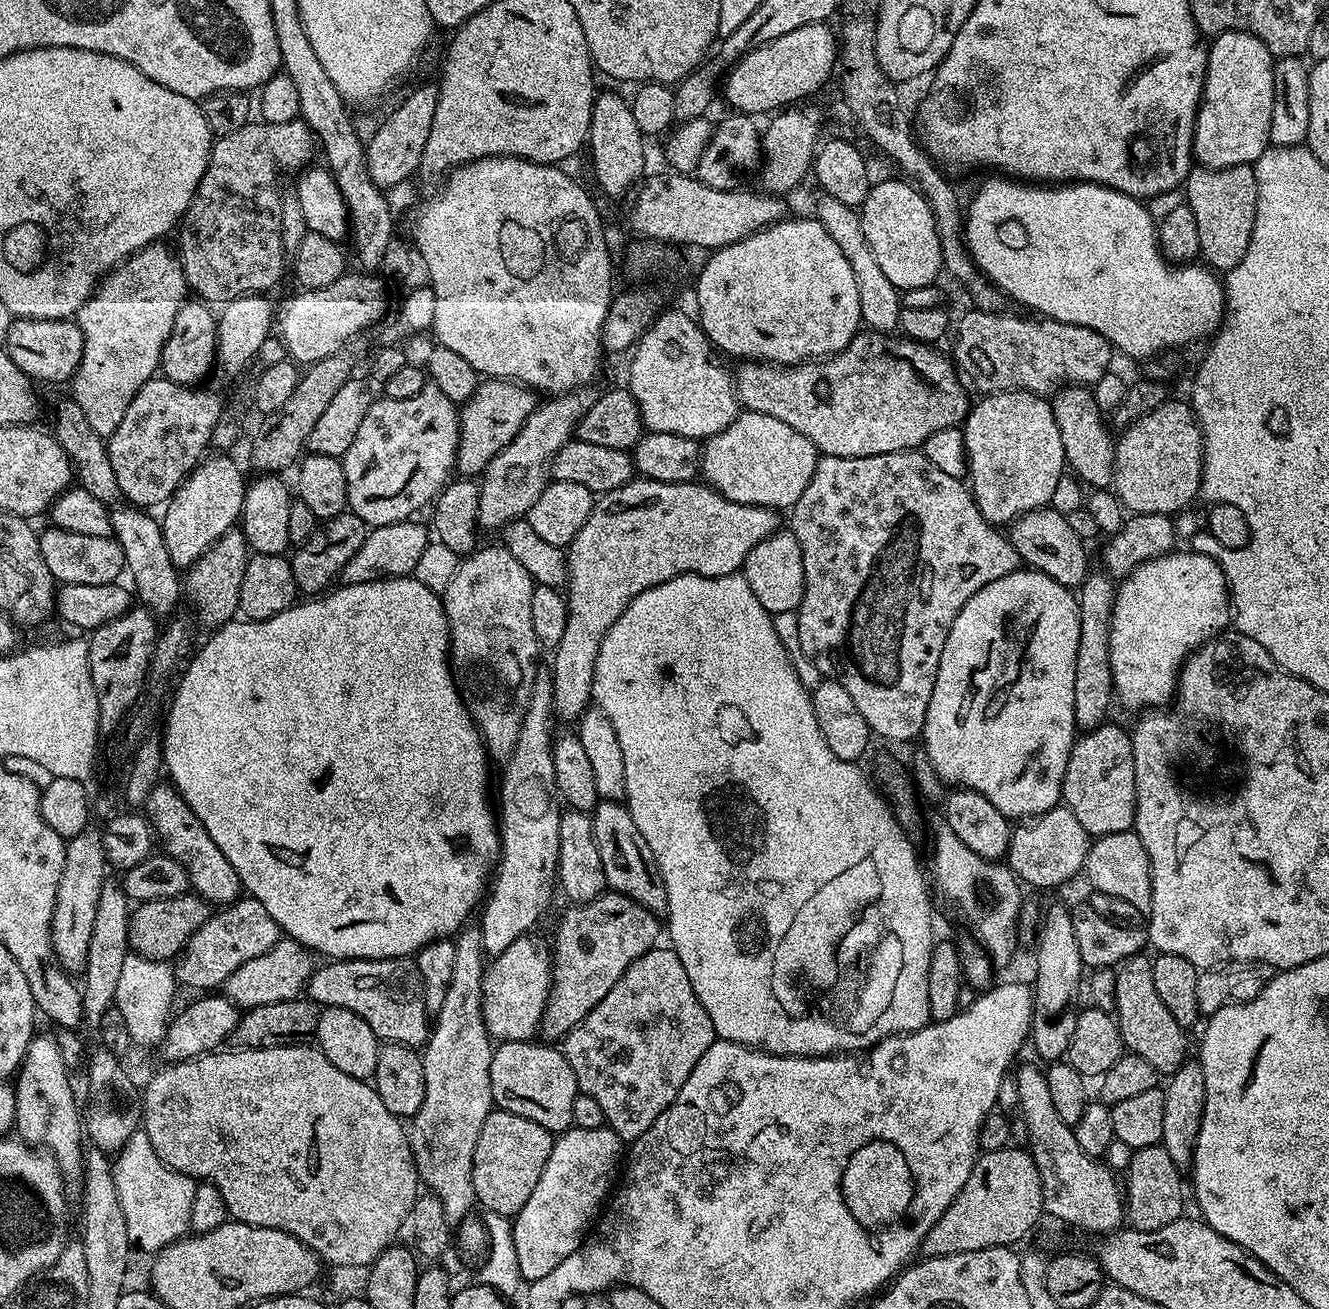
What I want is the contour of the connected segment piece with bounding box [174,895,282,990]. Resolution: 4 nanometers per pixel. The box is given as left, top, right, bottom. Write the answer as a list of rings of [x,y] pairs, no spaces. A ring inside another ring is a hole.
[[[245,895],[231,904],[213,911],[212,917],[186,942],[183,952],[174,960],[177,981],[188,988],[219,989],[238,970],[238,966],[266,954],[282,938],[278,922],[266,914],[266,906],[254,897]]]

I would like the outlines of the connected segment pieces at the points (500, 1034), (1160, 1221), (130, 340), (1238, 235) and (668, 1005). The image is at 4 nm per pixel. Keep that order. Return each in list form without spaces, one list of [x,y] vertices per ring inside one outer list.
[[[532,934],[518,937],[485,967],[481,1012],[493,1041],[532,1040],[537,1035],[548,1001],[548,987],[552,984],[552,958],[549,945],[547,948],[534,937]]]
[[[1163,1144],[1135,1149],[1128,1160],[1128,1188],[1126,1184],[1126,1220],[1129,1225],[1143,1232],[1162,1230],[1170,1222],[1181,1219],[1184,1212],[1186,1184],[1180,1181],[1182,1170],[1166,1154]]]
[[[164,242],[147,244],[127,260],[117,264],[101,279],[92,297],[80,307],[74,317],[84,339],[84,357],[70,381],[70,396],[82,410],[82,414],[86,414],[90,430],[94,430],[94,434],[102,438],[112,436],[114,430],[118,430],[122,417],[126,414],[126,406],[130,406],[134,394],[138,394],[147,380],[157,375],[164,343],[166,338],[170,338],[174,318],[178,318],[178,310],[186,303],[190,292],[179,255],[173,249],[171,252],[166,245]]]
[[[1250,164],[1229,168],[1193,167],[1182,185],[1182,192],[1188,195],[1187,206],[1194,214],[1194,222],[1198,222],[1198,242],[1203,263],[1220,274],[1234,270],[1234,266],[1238,266],[1238,262],[1242,262],[1242,257],[1246,255],[1246,246],[1250,246],[1250,234],[1254,230],[1254,218],[1258,206],[1258,182],[1255,167]]]
[[[657,946],[635,960],[618,978],[614,990],[586,1014],[577,1028],[568,1032],[562,1041],[562,1051],[566,1062],[570,1062],[570,1070],[574,1070],[577,1089],[602,1106],[607,1127],[616,1131],[621,1141],[631,1142],[646,1134],[658,1114],[678,1098],[678,1090],[686,1086],[690,1070],[698,1066],[702,1054],[717,1039],[714,1022],[710,1022],[710,1014],[698,1002],[678,954],[670,946]]]

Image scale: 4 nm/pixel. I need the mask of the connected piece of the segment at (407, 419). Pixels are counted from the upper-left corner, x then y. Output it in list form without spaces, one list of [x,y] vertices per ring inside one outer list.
[[[431,382],[425,383],[414,398],[389,400],[373,399],[370,410],[366,410],[366,418],[362,418],[362,426],[350,450],[342,458],[346,470],[346,494],[348,508],[369,529],[384,527],[415,517],[419,508],[427,509],[440,495],[445,484],[449,483],[456,463],[456,449],[460,447],[460,413],[457,405],[446,398],[442,390]]]

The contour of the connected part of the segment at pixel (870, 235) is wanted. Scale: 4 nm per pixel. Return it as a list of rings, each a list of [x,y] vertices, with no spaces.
[[[907,179],[884,180],[881,184],[873,183],[868,189],[863,204],[858,209],[861,230],[865,234],[869,249],[873,252],[879,268],[890,278],[894,287],[904,292],[914,290],[918,286],[936,284],[942,276],[944,263],[942,262],[942,246],[938,242],[936,229],[936,215],[930,210],[926,198],[914,190]]]

